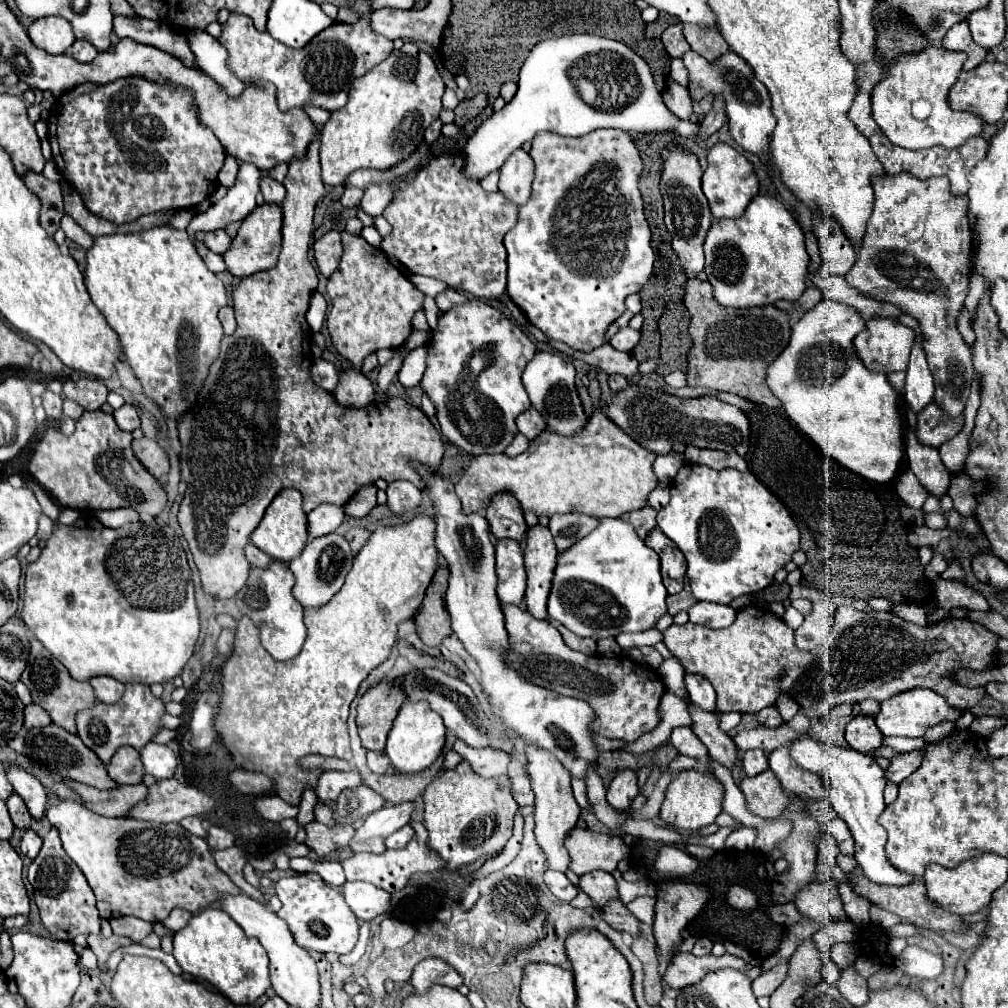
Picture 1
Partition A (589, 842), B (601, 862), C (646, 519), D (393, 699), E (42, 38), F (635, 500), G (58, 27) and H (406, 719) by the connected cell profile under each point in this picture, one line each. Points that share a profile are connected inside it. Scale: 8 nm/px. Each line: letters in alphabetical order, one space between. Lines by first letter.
A B
C
D
E G
F
H

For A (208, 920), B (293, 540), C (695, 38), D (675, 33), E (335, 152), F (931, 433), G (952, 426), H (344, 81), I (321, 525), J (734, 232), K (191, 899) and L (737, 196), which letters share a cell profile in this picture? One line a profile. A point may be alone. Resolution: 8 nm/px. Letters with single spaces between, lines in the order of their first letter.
A
B
C
D
E
F G
H
I
J
K
L

